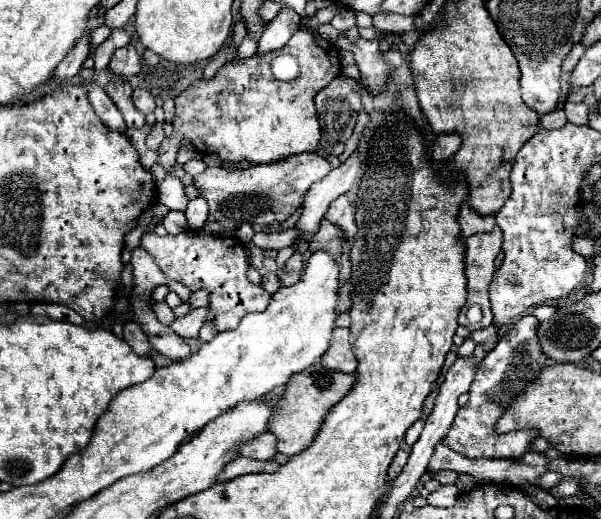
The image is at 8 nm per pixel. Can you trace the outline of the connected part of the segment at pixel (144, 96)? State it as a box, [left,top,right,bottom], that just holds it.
[133,89,155,115]

